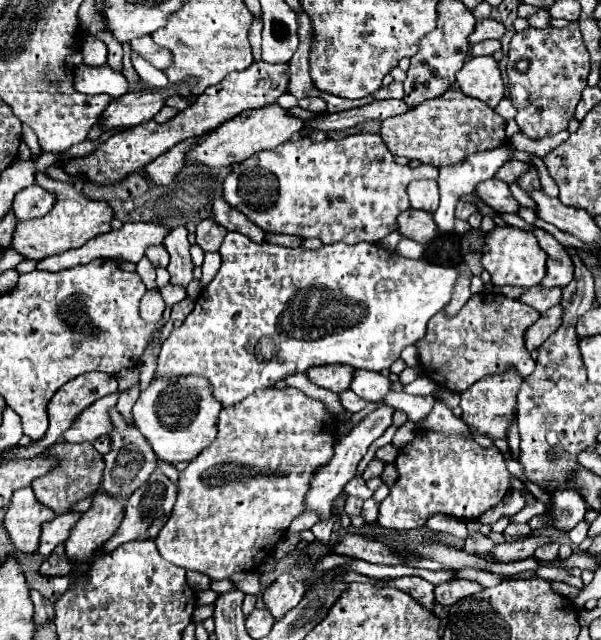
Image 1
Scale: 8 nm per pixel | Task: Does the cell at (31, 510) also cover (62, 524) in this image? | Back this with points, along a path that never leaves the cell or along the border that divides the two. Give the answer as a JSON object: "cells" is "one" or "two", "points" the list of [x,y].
{"cells":"two","points":[[37,552],[37,549],[39,548],[39,541],[43,523],[46,523],[47,521],[52,521],[55,518],[56,514]]}

